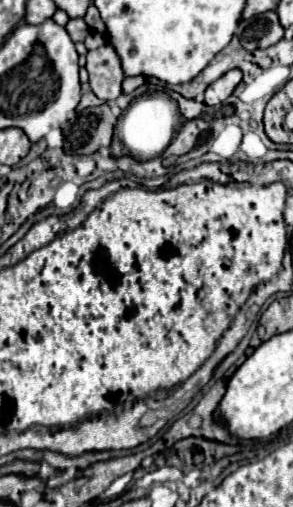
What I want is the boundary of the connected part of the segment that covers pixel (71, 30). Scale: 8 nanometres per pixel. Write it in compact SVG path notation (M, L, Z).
M76 18L76 20L70 20L68 24L66 24L66 30L68 30L68 34L70 34L70 38L74 40L74 43L84 42L84 38L88 36L88 24L82 20L82 18Z

